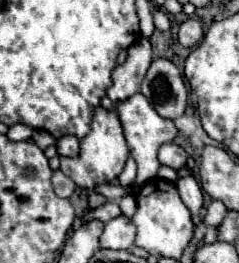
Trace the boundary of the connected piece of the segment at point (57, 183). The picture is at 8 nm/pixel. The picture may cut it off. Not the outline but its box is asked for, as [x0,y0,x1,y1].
[53,171,75,197]

